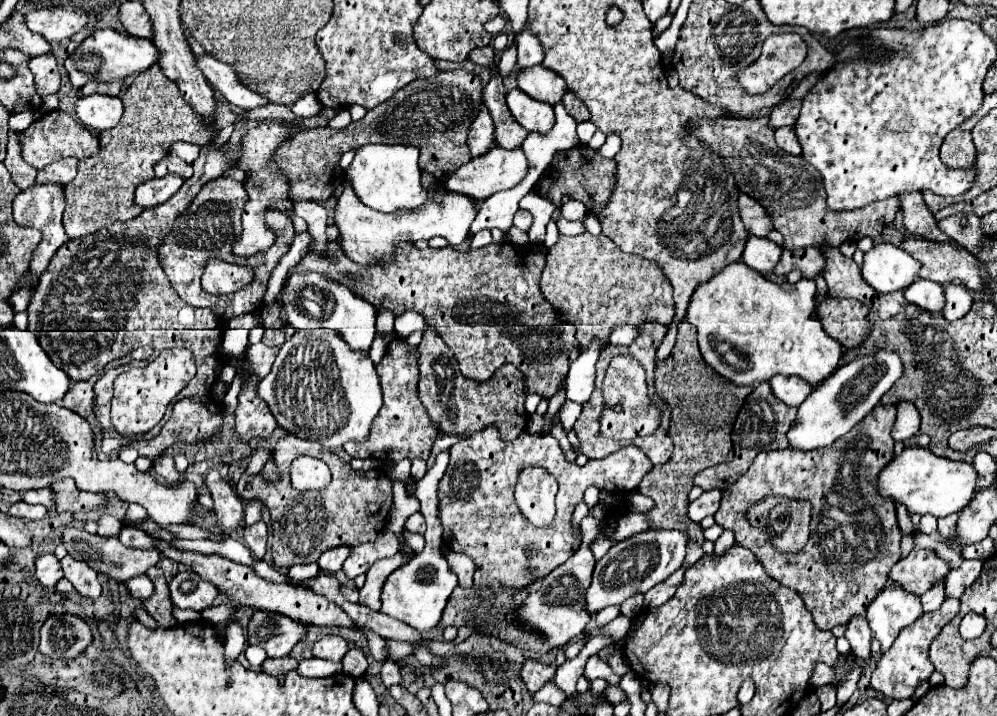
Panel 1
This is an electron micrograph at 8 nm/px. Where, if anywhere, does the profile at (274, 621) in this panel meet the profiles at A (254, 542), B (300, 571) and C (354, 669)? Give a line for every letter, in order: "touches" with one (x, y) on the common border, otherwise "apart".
A: apart
B: apart
C: apart

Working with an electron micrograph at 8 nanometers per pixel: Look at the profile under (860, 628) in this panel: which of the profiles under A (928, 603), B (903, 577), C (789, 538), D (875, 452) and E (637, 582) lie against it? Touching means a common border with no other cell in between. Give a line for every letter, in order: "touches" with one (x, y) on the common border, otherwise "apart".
A: apart
B: apart
C: apart
D: touches (854, 618)
E: apart

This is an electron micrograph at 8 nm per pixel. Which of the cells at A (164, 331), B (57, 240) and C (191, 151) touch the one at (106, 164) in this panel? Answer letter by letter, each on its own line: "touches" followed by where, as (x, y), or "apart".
A: touches (106, 227)
B: touches (62, 214)
C: touches (184, 141)

